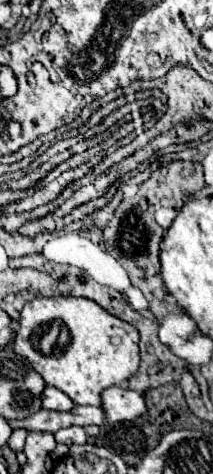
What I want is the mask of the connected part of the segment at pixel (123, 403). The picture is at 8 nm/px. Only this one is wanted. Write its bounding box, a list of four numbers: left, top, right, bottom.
[100,386,146,424]

